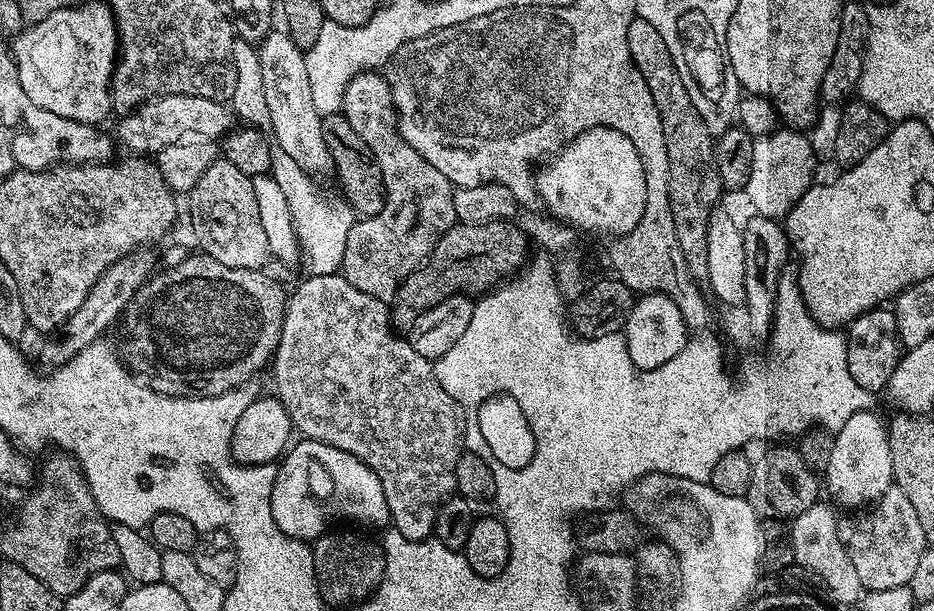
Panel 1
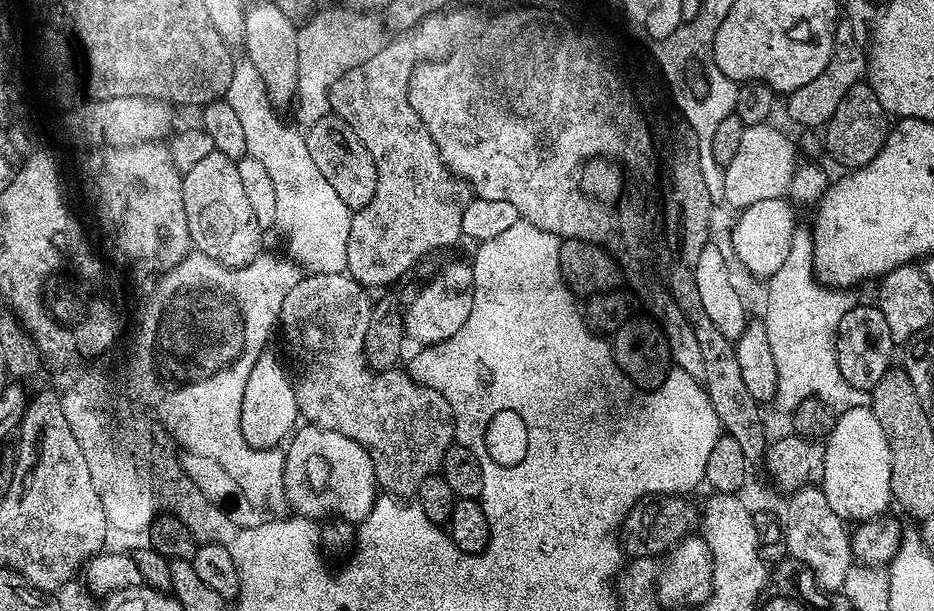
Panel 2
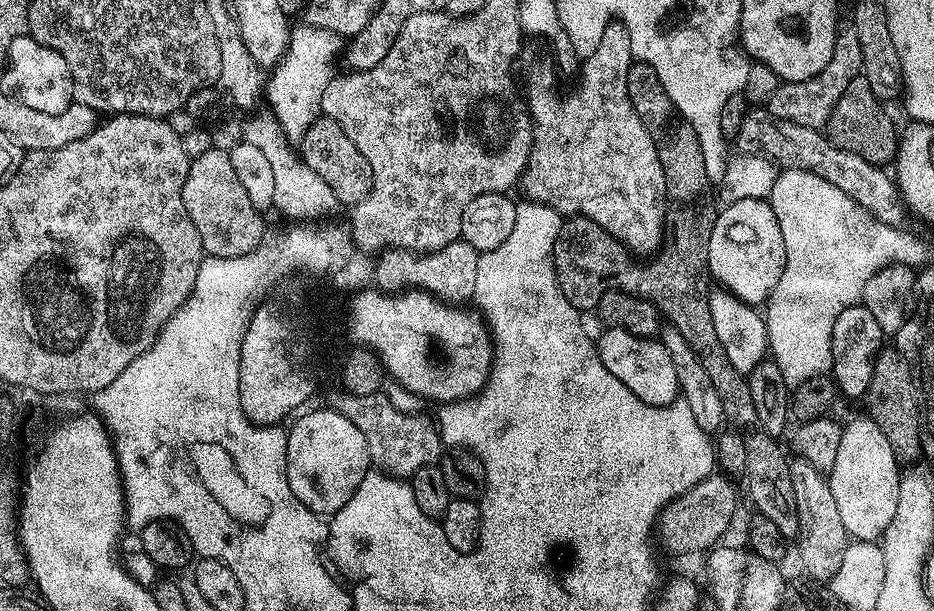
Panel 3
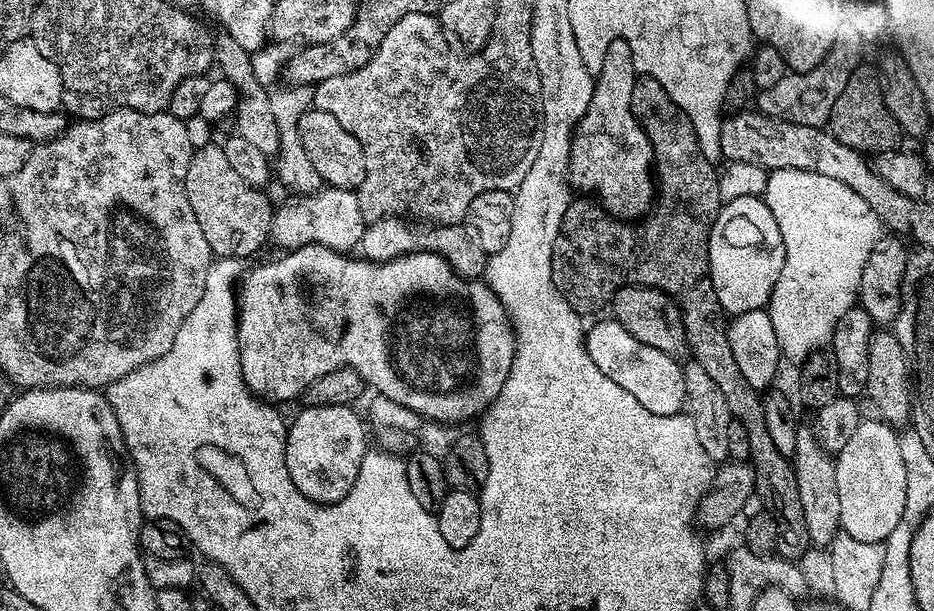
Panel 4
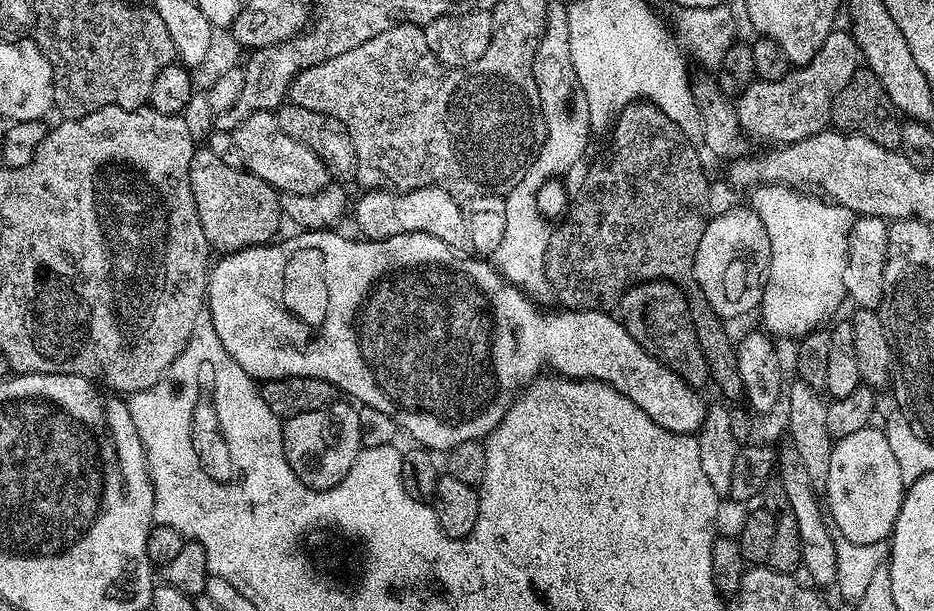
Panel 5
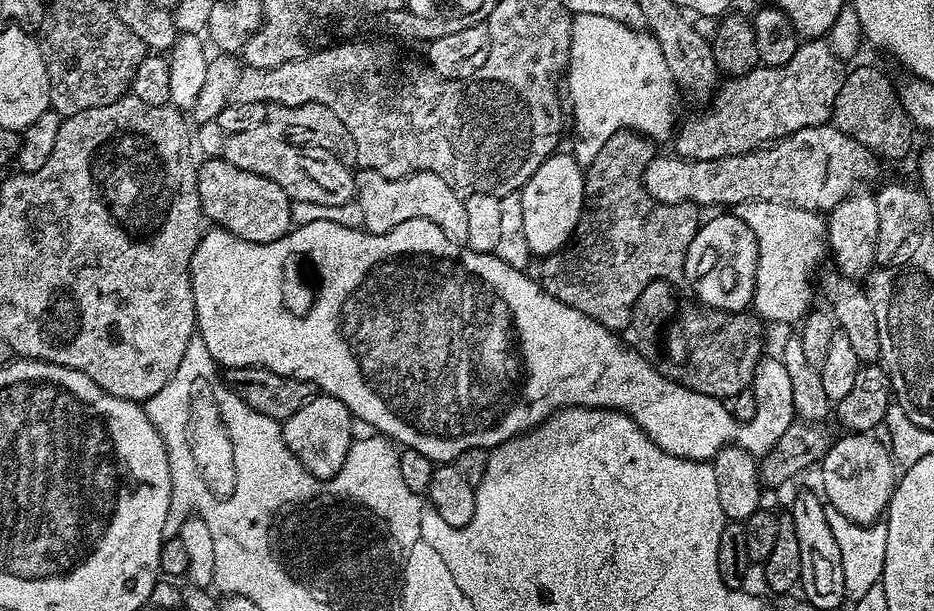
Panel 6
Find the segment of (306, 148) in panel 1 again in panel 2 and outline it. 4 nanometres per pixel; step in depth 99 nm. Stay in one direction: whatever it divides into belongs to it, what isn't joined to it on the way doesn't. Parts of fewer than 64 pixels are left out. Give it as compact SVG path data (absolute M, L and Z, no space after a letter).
M264 2L257 8L249 7L245 11L246 30L244 31L244 42L242 45L243 55L258 70L259 77L266 84L266 90L269 92L269 100L277 109L284 110L284 107L291 105L296 100L296 87L298 86L298 32L297 25L290 22L290 18L286 18L286 14L282 14L282 10L278 10L278 6L274 6L270 2Z

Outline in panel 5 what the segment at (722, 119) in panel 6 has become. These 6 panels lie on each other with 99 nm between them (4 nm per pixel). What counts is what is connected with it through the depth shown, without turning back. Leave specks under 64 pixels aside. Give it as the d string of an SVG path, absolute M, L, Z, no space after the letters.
M832 31L826 38L826 42L822 42L822 50L818 50L818 54L814 54L814 58L810 58L808 64L793 67L781 80L757 78L752 81L752 85L747 90L735 97L734 107L738 114L740 129L744 131L745 137L753 141L754 139L769 140L769 145L783 146L810 138L814 134L825 131L832 124L834 98L838 98L842 86L846 86L846 82L850 82L850 78L854 78L854 74L862 66L858 42L853 38L851 31L840 31Z

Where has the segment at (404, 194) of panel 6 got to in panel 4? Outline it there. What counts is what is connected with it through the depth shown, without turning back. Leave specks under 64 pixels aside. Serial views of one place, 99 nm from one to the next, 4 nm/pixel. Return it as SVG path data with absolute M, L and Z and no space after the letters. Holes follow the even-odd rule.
M385 216L371 221L365 227L358 252L365 260L393 260L396 256L403 256L405 252L421 250L437 252L459 276L480 278L484 275L486 253L478 247L460 224L425 226L423 223L409 222L399 216ZM423 226L428 228L423 228Z

